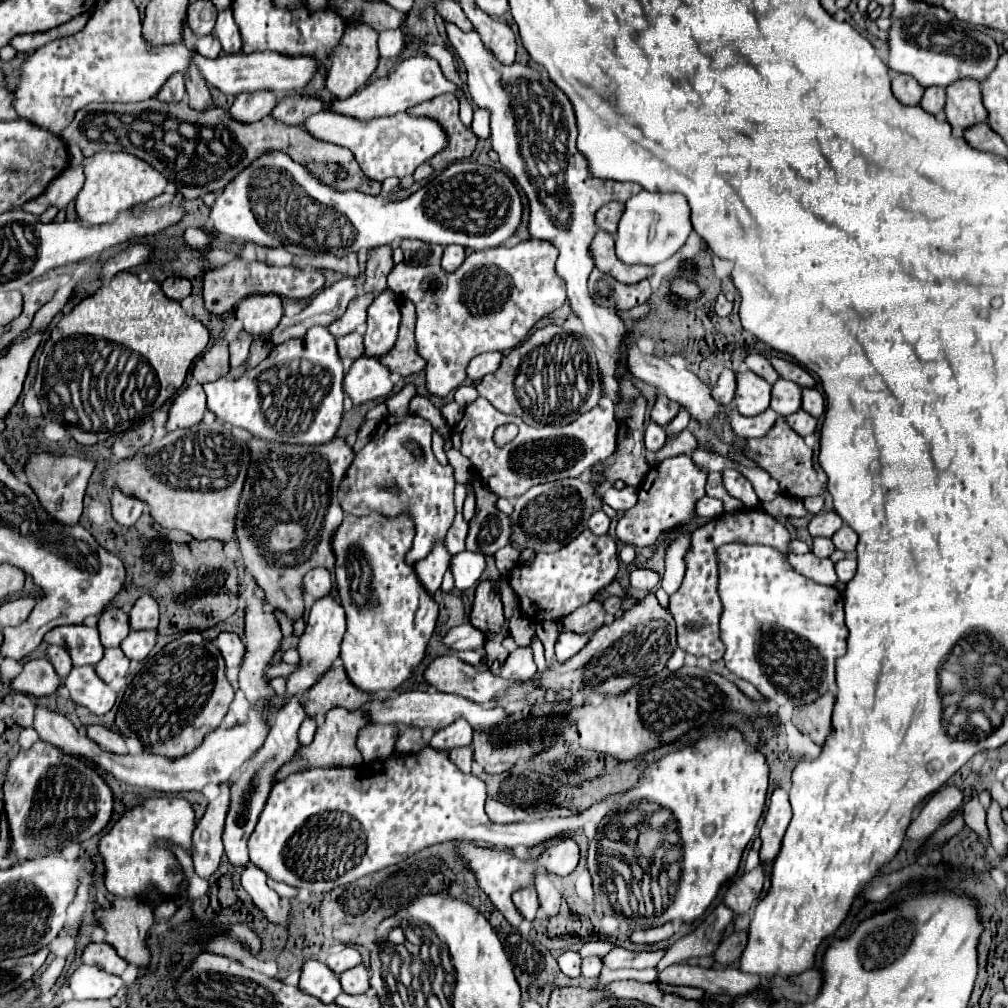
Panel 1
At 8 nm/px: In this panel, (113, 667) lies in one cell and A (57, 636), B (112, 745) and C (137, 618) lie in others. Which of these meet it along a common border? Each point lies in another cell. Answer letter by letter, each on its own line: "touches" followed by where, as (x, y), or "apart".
A: touches (101, 657)
B: apart
C: apart

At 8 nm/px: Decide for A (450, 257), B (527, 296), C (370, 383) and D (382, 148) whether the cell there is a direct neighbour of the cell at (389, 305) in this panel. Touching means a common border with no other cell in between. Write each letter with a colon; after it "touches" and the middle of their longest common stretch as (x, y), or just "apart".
A: apart
B: touches (392, 291)
C: touches (372, 355)
D: apart

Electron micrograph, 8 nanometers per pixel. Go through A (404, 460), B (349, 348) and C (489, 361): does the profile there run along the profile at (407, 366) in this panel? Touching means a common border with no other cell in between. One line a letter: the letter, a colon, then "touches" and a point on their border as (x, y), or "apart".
A: apart
B: apart
C: apart

